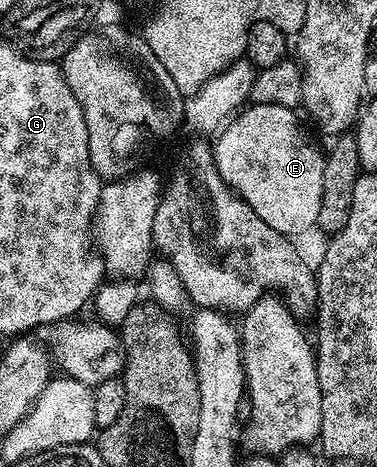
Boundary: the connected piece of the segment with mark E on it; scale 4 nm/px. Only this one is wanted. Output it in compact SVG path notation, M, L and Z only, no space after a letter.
M253 104L221 131L215 145L218 172L258 216L288 236L316 227L322 202L325 154L303 130L295 110L280 105Z

